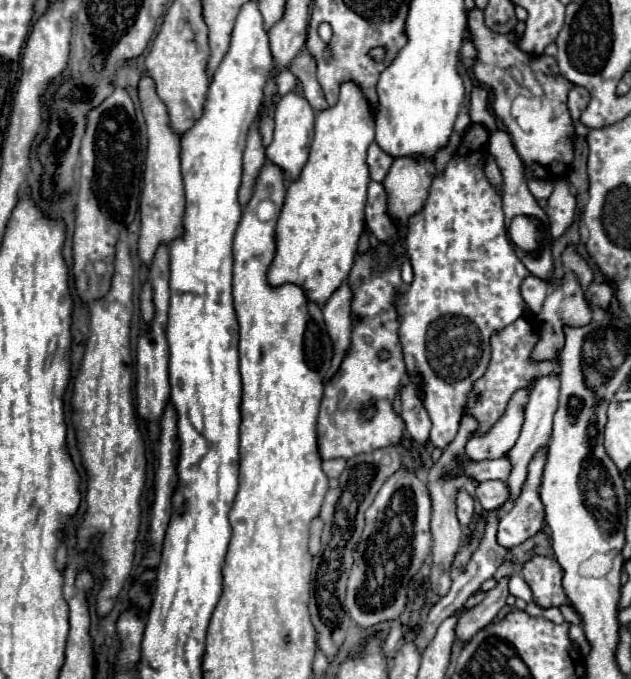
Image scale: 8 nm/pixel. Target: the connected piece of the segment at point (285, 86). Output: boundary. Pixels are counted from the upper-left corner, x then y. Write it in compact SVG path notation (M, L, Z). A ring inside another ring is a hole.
M281 70L281 72L277 74L277 78L275 78L275 84L277 84L277 94L279 94L279 96L283 96L283 94L287 94L287 92L295 90L297 78L295 78L289 70Z

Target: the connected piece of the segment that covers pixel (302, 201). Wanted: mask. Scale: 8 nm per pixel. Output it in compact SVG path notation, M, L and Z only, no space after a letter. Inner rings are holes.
M343 82L339 90L339 100L335 106L317 112L315 120L315 140L311 144L309 160L303 166L297 180L287 188L285 204L277 222L277 254L269 270L269 282L273 286L295 282L303 286L307 298L317 304L325 304L327 298L339 288L347 278L353 256L357 254L357 240L365 230L365 200L369 184L369 166L365 162L367 148L375 138L375 114L355 82Z

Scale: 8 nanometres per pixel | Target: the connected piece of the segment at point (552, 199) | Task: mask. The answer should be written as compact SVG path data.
M561 178L553 184L553 192L547 200L545 208L549 220L549 232L552 240L557 240L569 224L573 222L575 216L575 194L567 182L567 178Z

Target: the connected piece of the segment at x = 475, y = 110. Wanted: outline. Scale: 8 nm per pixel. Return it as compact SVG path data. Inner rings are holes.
M475 86L471 90L471 104L469 104L469 116L471 122L479 122L493 132L497 128L497 118L489 110L489 92L483 86Z

